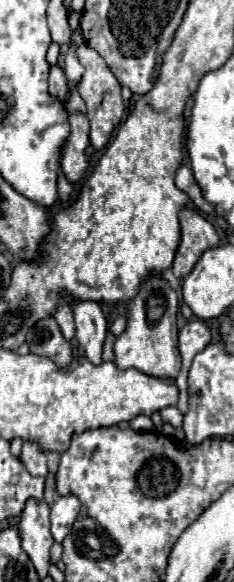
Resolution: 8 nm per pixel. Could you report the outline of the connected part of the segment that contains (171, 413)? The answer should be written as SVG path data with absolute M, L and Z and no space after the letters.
M169 406L160 411L163 422L168 422L176 428L183 424L183 415L178 412L176 406Z

